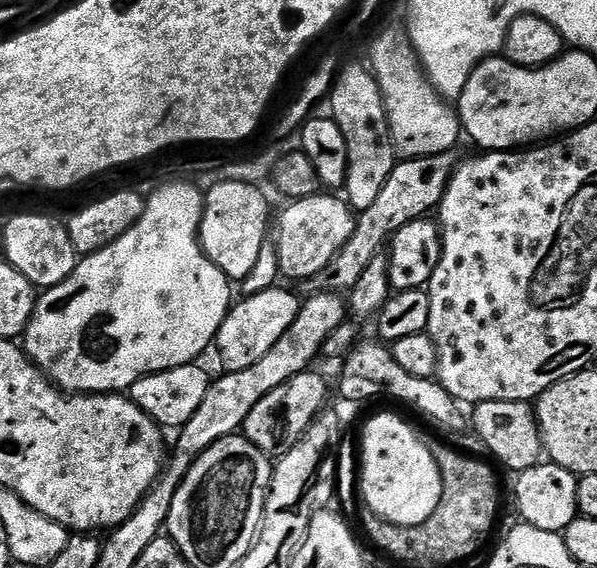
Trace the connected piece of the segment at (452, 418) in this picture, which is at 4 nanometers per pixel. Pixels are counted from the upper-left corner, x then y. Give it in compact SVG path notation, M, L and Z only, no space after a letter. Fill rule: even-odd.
M360 341L346 355L343 366L343 379L339 382L339 394L347 402L371 402L374 398L396 398L415 410L420 410L427 418L448 426L451 430L468 429L469 422L463 419L460 403L455 401L438 381L429 378L418 378L409 376L397 360L393 360L390 349L382 341L375 342ZM363 342L363 343L362 343Z

